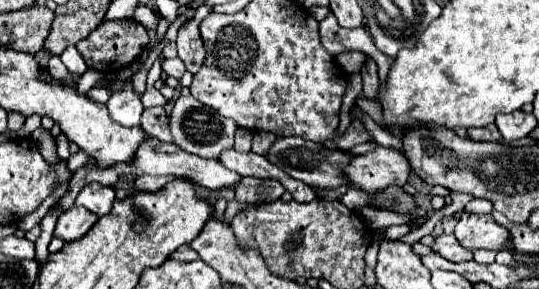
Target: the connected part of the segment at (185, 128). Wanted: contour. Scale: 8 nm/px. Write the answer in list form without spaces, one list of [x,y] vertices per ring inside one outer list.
[[[180,96],[170,112],[170,130],[174,136],[174,142],[186,150],[188,154],[200,156],[200,158],[218,158],[218,154],[226,148],[232,148],[234,144],[234,132],[236,122],[230,118],[220,116],[216,110],[210,110],[208,106],[202,106],[192,96]]]

